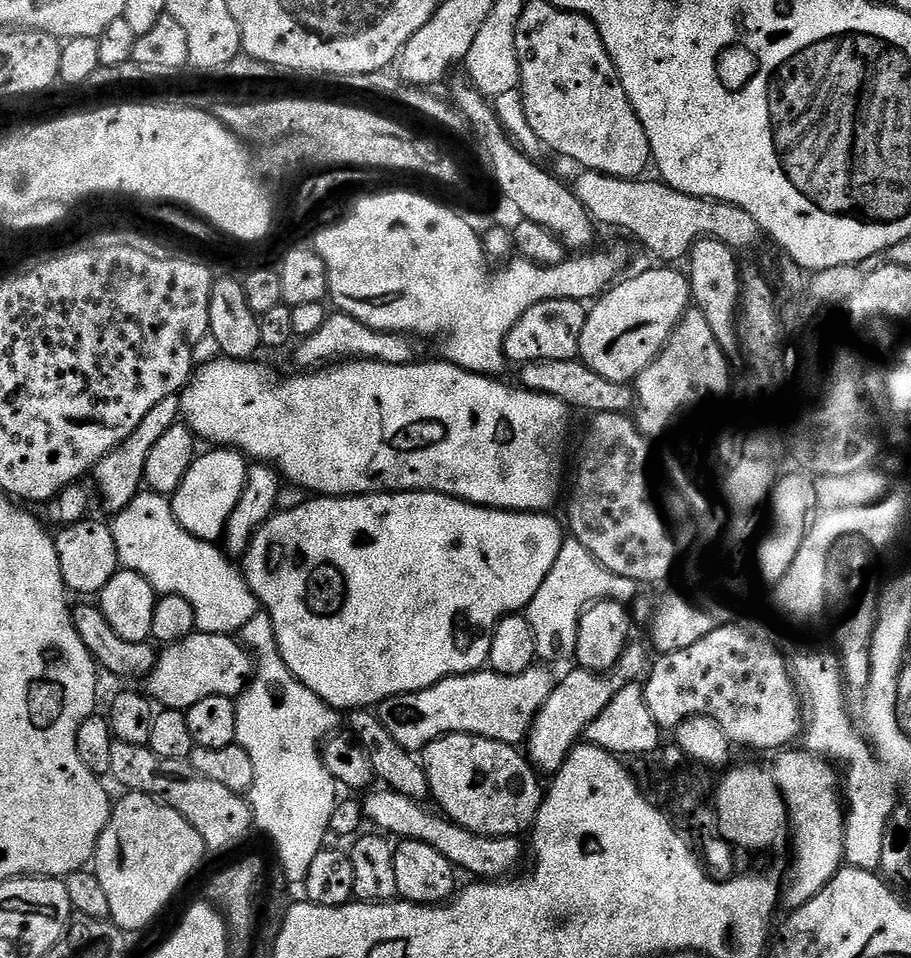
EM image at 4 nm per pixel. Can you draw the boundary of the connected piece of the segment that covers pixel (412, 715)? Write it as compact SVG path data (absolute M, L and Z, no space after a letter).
M533 666L517 676L502 676L491 670L468 672L464 676L451 676L417 692L404 692L400 696L391 696L389 700L384 700L379 704L375 709L375 714L390 734L390 738L394 738L398 746L402 746L413 754L423 753L424 748L430 742L443 736L453 736L456 732L520 746L527 741L528 731L532 729L534 718L554 687L553 677L548 677L543 670L545 671L543 667Z

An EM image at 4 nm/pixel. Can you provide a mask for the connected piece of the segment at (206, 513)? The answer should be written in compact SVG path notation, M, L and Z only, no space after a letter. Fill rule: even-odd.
M208 450L205 454L197 455L196 461L190 466L190 470L186 470L186 478L182 478L182 482L178 486L178 490L173 492L170 499L172 509L174 510L174 518L187 532L194 534L194 538L199 540L219 541L225 533L226 506L224 508L224 500L231 501L234 496L234 488L232 492L232 464L236 464L242 460L241 453L235 450Z

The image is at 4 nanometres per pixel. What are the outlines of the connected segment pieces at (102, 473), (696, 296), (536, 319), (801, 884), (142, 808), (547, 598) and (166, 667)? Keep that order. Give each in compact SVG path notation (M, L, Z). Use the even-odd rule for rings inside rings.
M179 395L162 398L162 402L158 402L158 406L154 406L154 410L150 410L150 414L146 414L146 418L142 418L142 422L138 422L138 426L134 430L134 434L130 434L130 438L123 440L119 448L106 454L97 462L94 469L96 488L100 491L100 500L104 503L108 514L121 512L142 491L146 457L150 454L151 447L154 446L154 442L158 442L158 438L162 438L162 434L166 434L166 430L170 430L170 426L177 424L180 419Z
M702 236L693 239L686 252L686 260L687 256L686 275L691 303L699 308L706 322L710 322L710 330L714 330L714 338L720 347L725 350L731 350L732 347L735 349L738 344L736 314L742 278L741 271L736 270L737 253L714 236Z
M554 298L538 302L526 310L504 339L505 361L513 365L529 364L539 360L570 360L579 353L580 334L584 325L586 308L581 301Z
M784 750L775 757L776 765L770 771L788 807L790 848L796 851L796 873L788 888L783 889L782 900L789 909L801 908L810 898L819 894L835 878L845 863L844 822L846 808L838 787L838 774L831 763L819 759L807 751ZM836 771L836 774L835 772Z
M128 792L113 803L112 813L96 843L94 871L102 890L110 902L110 920L125 933L140 932L168 903L172 895L192 876L192 871L206 856L206 849L198 830L178 814L169 804L150 798L141 792Z
M565 539L558 556L554 558L554 564L550 566L550 572L546 574L546 580L526 609L537 657L541 661L545 660L545 665L556 664L559 660L571 661L576 655L580 615L597 600L627 605L628 600L635 598L636 591L638 585L635 580L622 578L622 574L606 570L606 566L602 566L593 558L590 550L582 546L582 542Z
M195 631L182 642L167 645L157 655L156 665L146 677L146 692L161 709L187 710L194 702L202 702L202 698L239 697L248 687L253 671L253 657L239 639Z

